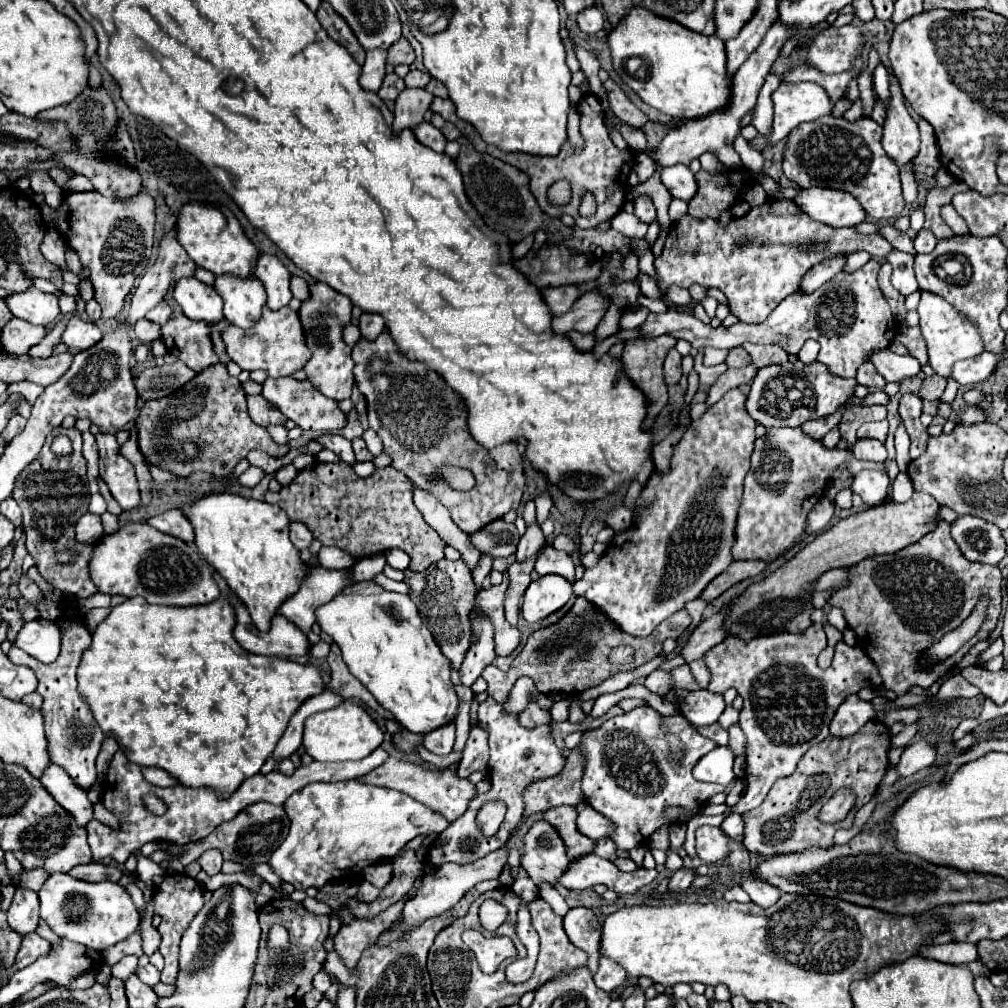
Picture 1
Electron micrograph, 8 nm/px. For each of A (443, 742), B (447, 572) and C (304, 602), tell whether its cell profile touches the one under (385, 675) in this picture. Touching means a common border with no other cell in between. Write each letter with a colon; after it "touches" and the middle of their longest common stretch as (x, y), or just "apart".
A: touches (438, 728)
B: touches (429, 630)
C: touches (331, 598)

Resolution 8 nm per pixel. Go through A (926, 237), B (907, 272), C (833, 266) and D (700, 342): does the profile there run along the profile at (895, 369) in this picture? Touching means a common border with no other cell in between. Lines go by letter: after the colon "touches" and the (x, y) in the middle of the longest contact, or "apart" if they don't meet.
A: apart
B: apart
C: apart
D: touches (877, 351)

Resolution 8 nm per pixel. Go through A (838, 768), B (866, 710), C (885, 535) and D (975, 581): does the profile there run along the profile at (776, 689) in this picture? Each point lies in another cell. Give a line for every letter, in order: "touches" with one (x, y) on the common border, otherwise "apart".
A: touches (786, 776)
B: touches (837, 709)
C: touches (770, 634)
D: touches (872, 661)

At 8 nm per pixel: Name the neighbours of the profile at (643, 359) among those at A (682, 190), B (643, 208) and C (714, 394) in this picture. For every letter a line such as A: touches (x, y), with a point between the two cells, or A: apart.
A: apart
B: apart
C: apart

